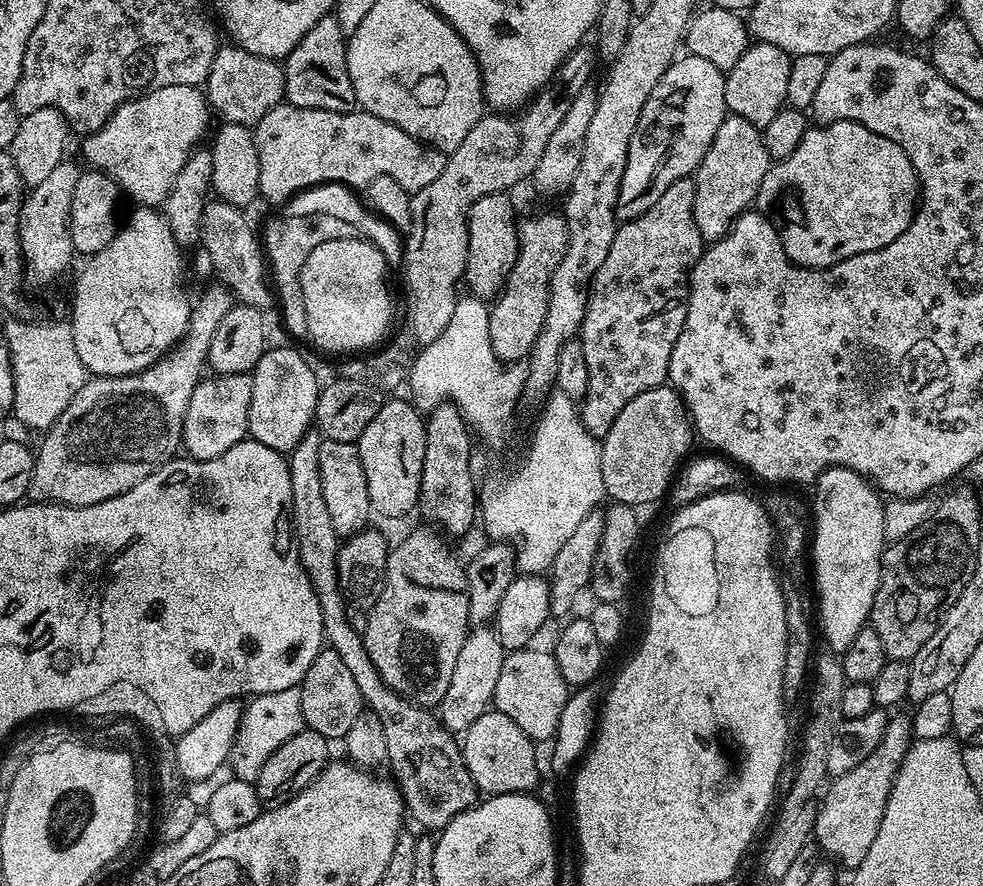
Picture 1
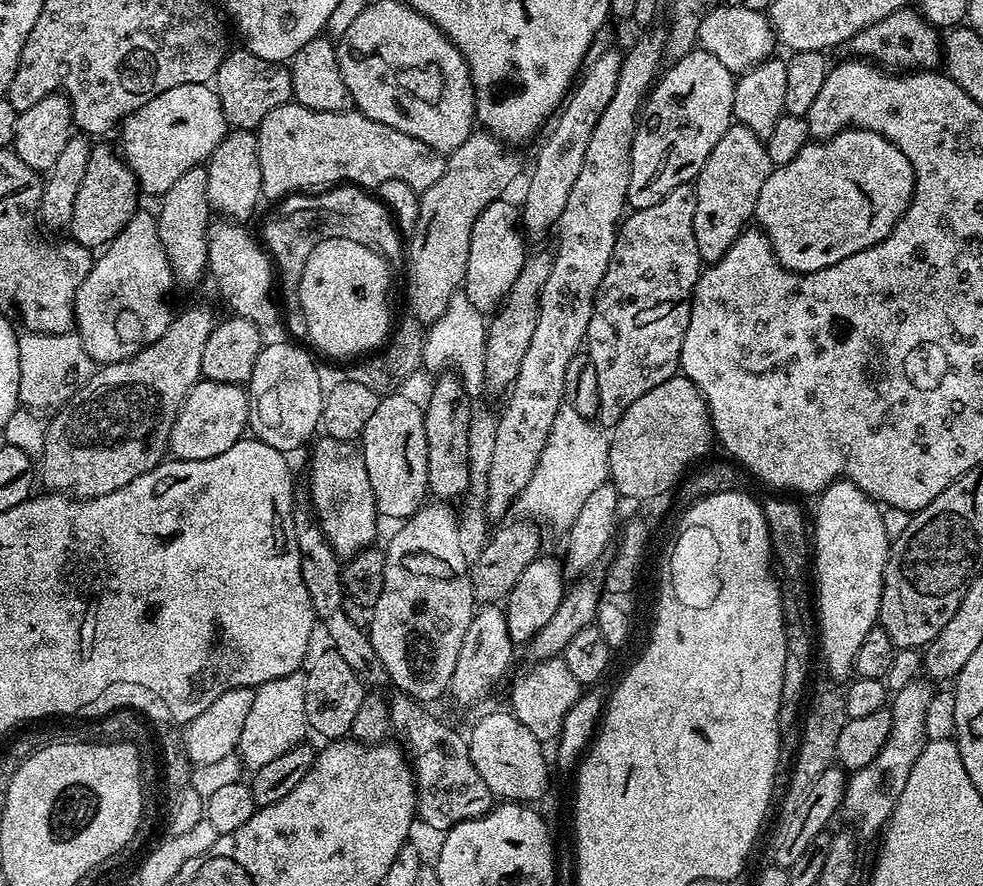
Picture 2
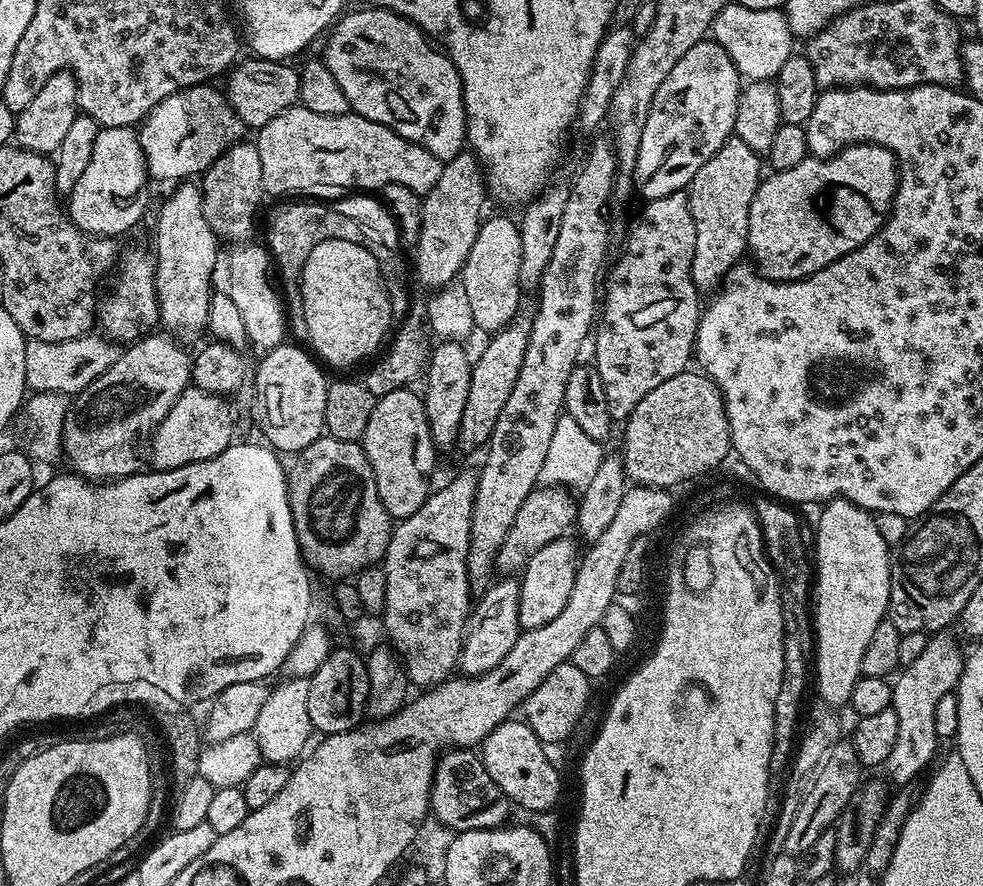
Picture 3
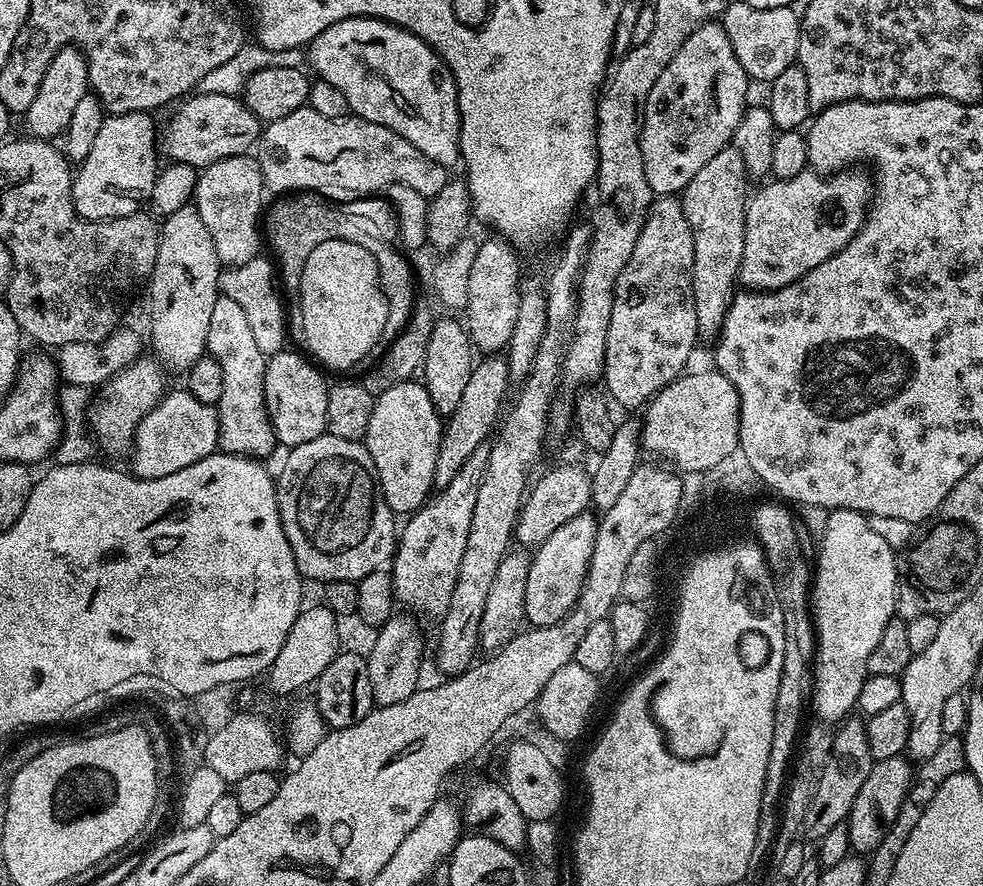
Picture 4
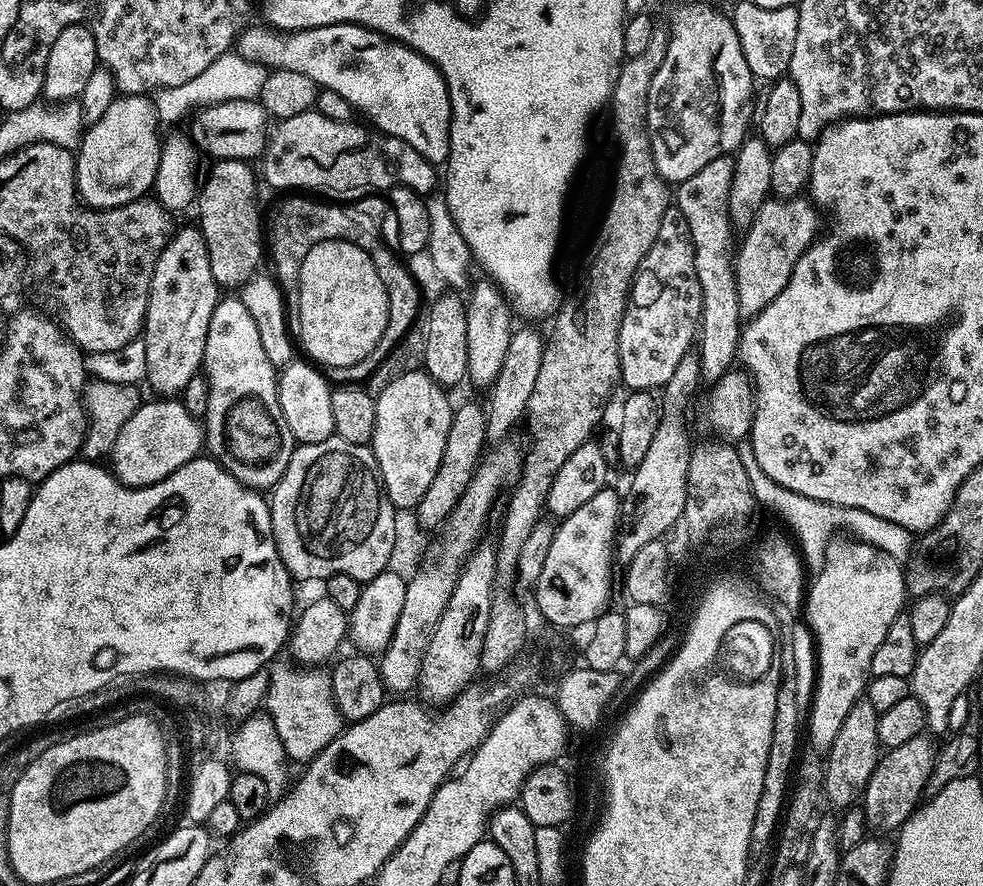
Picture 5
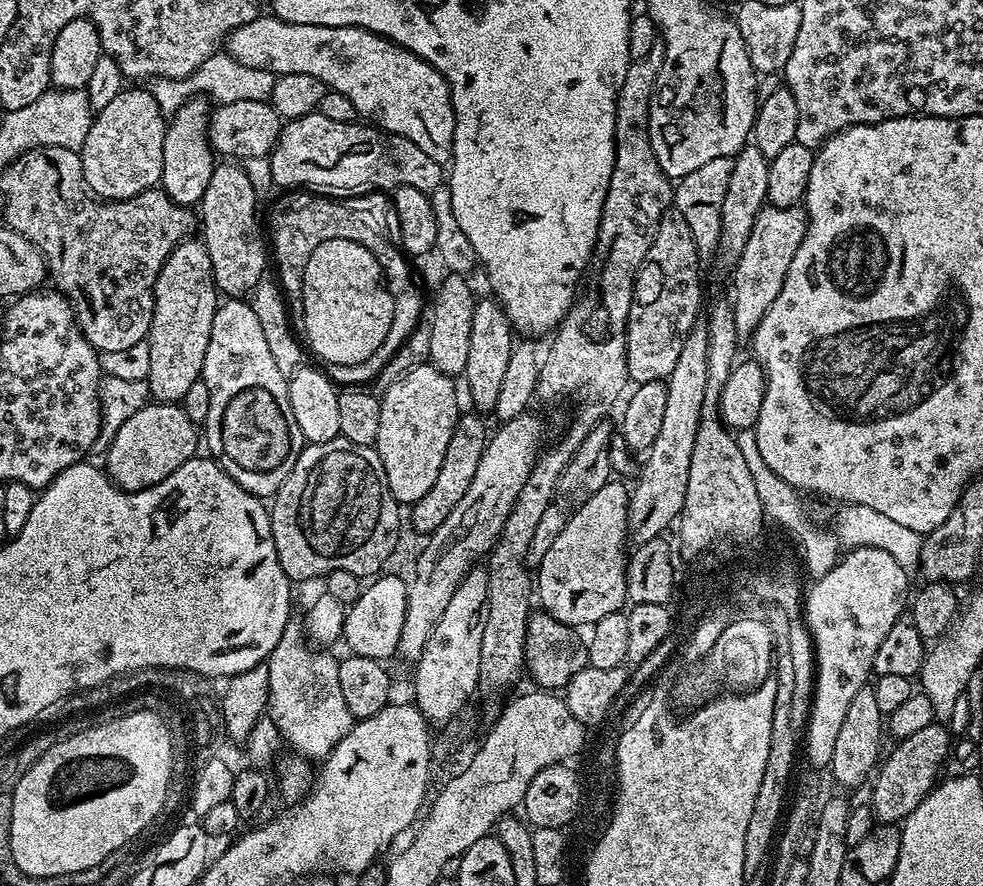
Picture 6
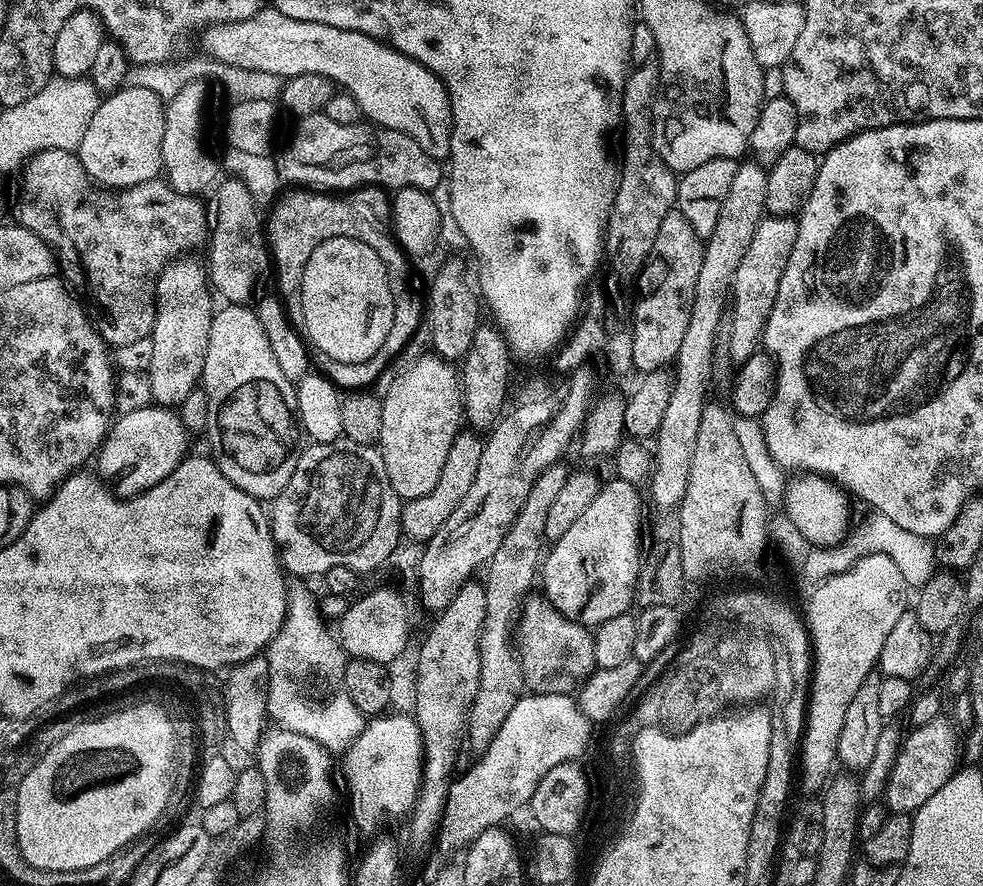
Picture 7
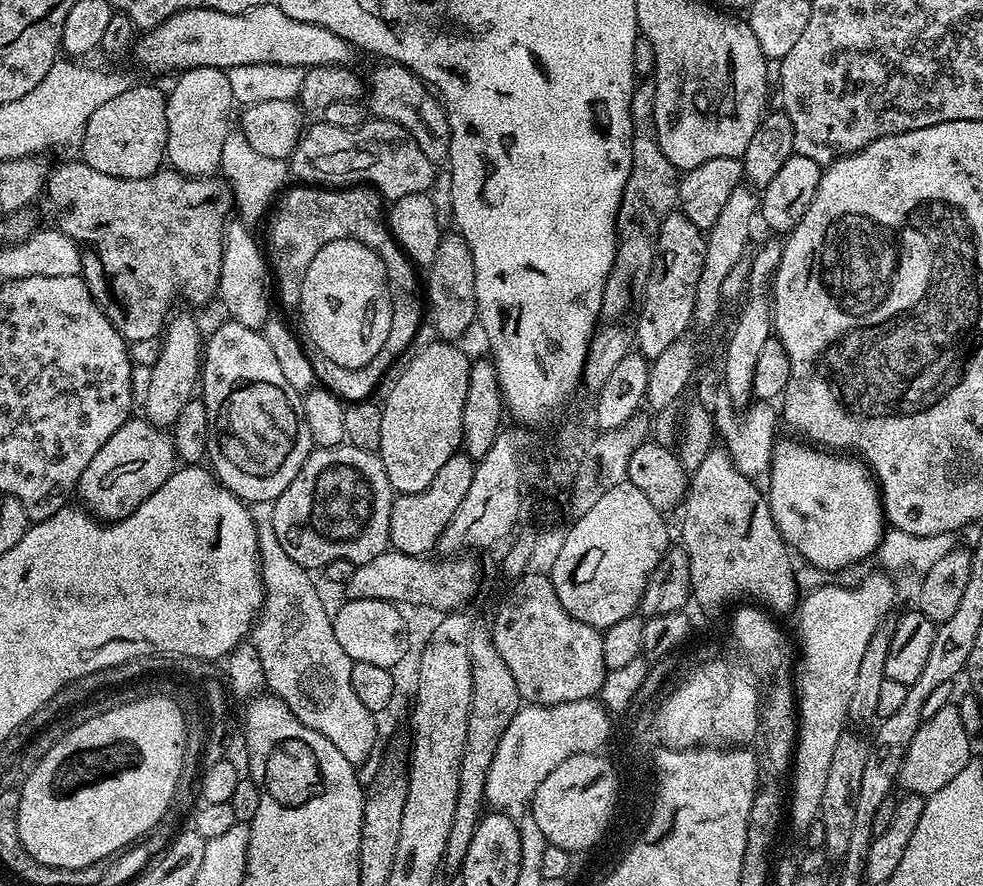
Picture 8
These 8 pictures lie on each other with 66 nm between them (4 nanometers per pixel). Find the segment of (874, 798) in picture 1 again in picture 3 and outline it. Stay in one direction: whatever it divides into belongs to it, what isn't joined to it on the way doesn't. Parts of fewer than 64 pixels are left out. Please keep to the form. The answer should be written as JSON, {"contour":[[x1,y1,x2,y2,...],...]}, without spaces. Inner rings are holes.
{"contour":[[948,630,935,633,929,639,926,650,922,650,922,654,914,658,914,662,901,667,895,677,892,709,894,714,898,714,898,739,894,742,894,750,890,750,890,758,886,758,882,768,883,771,888,771,889,778,896,786,911,785,914,781,912,779,937,759,938,737,934,726,934,712,938,702,946,694,955,692,966,659,965,653,960,653,960,648,950,633]]}

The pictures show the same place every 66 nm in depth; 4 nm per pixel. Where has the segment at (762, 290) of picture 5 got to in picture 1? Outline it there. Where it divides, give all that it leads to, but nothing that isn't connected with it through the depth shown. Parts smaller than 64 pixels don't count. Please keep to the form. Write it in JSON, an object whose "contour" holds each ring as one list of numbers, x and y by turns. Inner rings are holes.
{"contour":[[834,120,821,123,821,125,821,128,809,127,802,142,798,142,798,150,794,150,794,154,790,154,784,160,777,160,771,165,766,176,762,178,758,197,760,204,762,202,770,211,776,212,777,218,780,219,778,231,782,246,792,262,799,264,802,268,831,268,833,264,842,262,846,258,854,258,854,254,866,254,874,250,882,250,882,246,890,246,890,242,898,239,910,226,918,207,920,194,920,181,917,179,916,170,911,164,910,158,898,145,890,142,890,138,886,138,882,134,874,134,874,130,866,130,866,126,849,120]]}

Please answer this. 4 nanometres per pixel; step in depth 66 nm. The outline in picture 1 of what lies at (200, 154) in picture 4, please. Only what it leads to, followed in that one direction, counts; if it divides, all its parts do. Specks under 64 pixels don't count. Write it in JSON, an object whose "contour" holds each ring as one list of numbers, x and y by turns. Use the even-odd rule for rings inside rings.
{"contour":[[197,85,190,86,162,86,158,90,139,96,137,100,128,100,97,132,92,133,83,141,83,163,89,169,103,172,109,176,120,188,125,197,128,196,136,206,159,209,167,200,170,190,174,186,174,178,178,178,178,170,186,166,186,158,196,151,204,131,208,128,210,109,207,95]]}

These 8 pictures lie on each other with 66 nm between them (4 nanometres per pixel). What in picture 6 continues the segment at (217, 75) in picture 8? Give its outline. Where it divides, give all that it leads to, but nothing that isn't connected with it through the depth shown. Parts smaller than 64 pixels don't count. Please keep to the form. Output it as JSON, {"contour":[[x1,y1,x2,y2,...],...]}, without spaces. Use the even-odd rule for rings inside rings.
{"contour":[[189,101,169,119,163,138,163,174,161,189,176,204,184,207,197,205,204,196,206,186,216,165,216,156,208,143,208,116,204,105]]}

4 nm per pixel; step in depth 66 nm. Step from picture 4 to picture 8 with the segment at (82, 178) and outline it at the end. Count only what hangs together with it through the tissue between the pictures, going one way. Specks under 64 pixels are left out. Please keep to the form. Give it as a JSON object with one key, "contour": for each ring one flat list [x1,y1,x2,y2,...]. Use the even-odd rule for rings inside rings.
{"contour":[[143,82,103,103,86,122,82,137,84,163,102,174,131,180,146,178,161,171,167,150,166,108,165,93]]}

